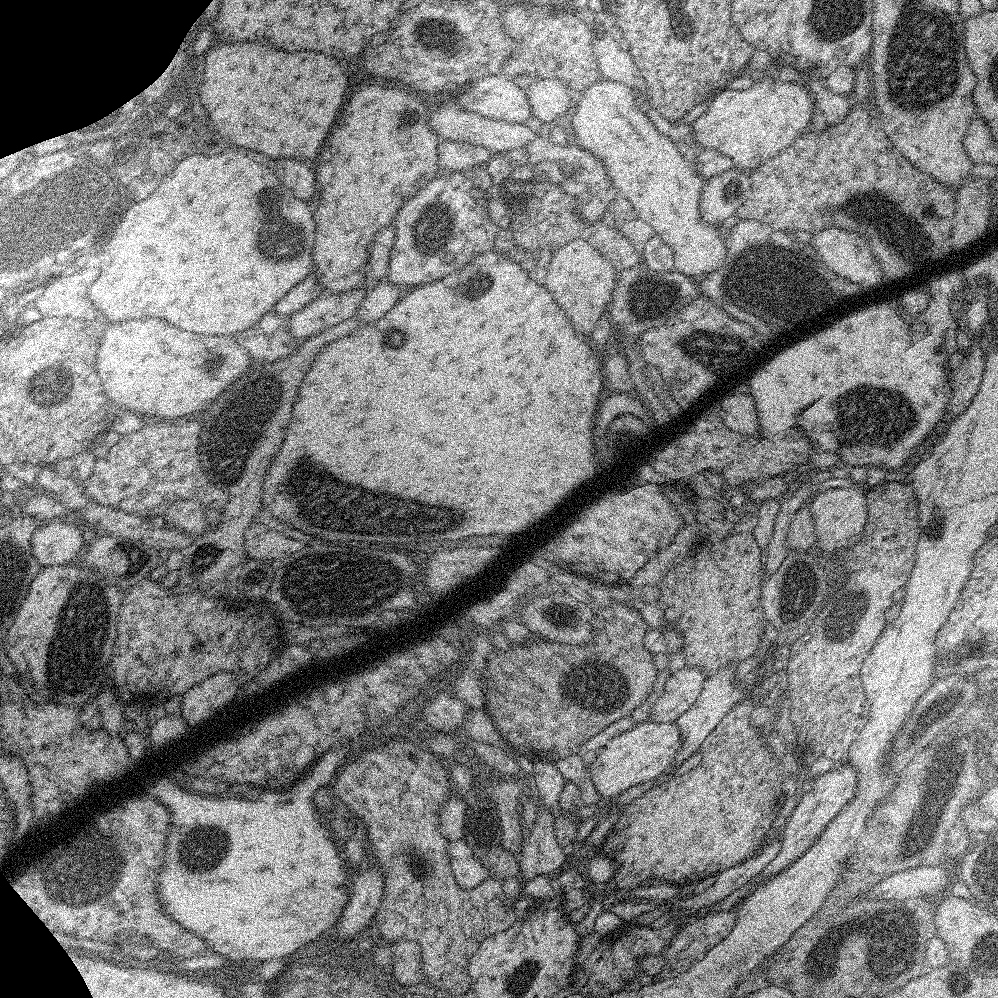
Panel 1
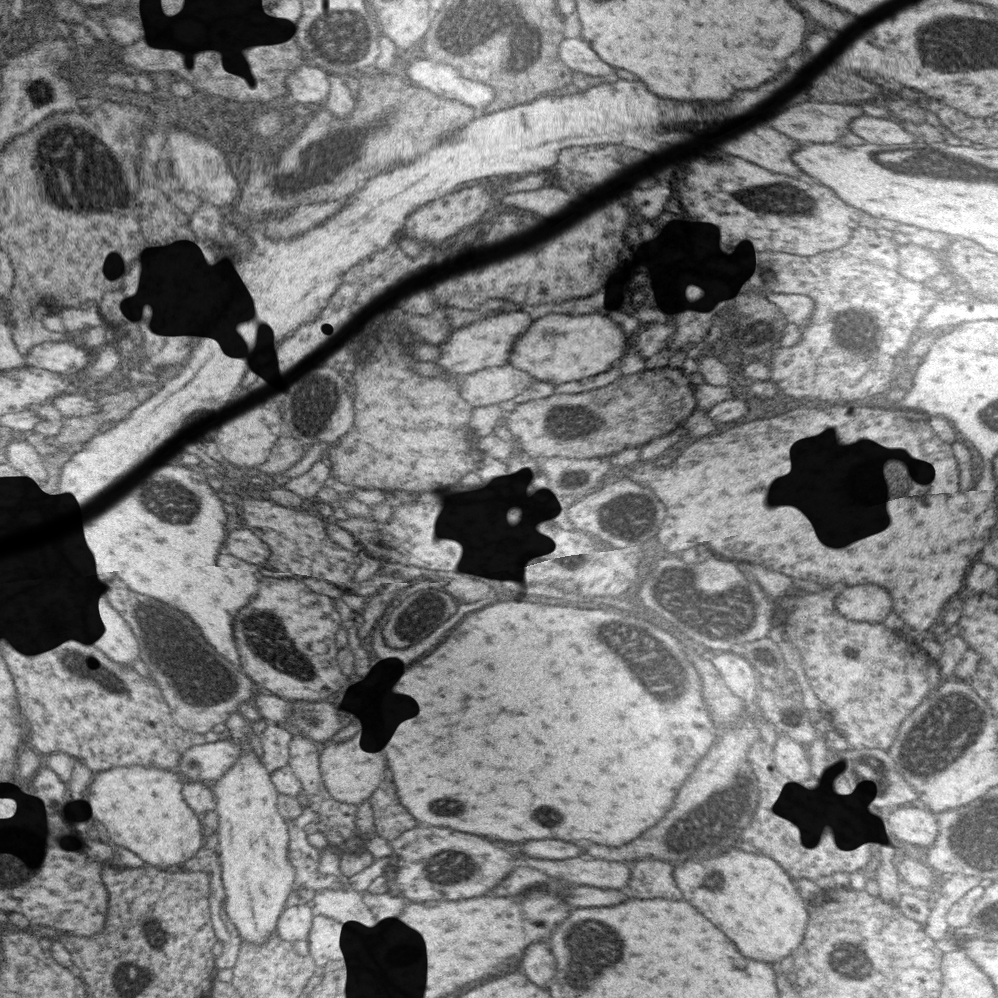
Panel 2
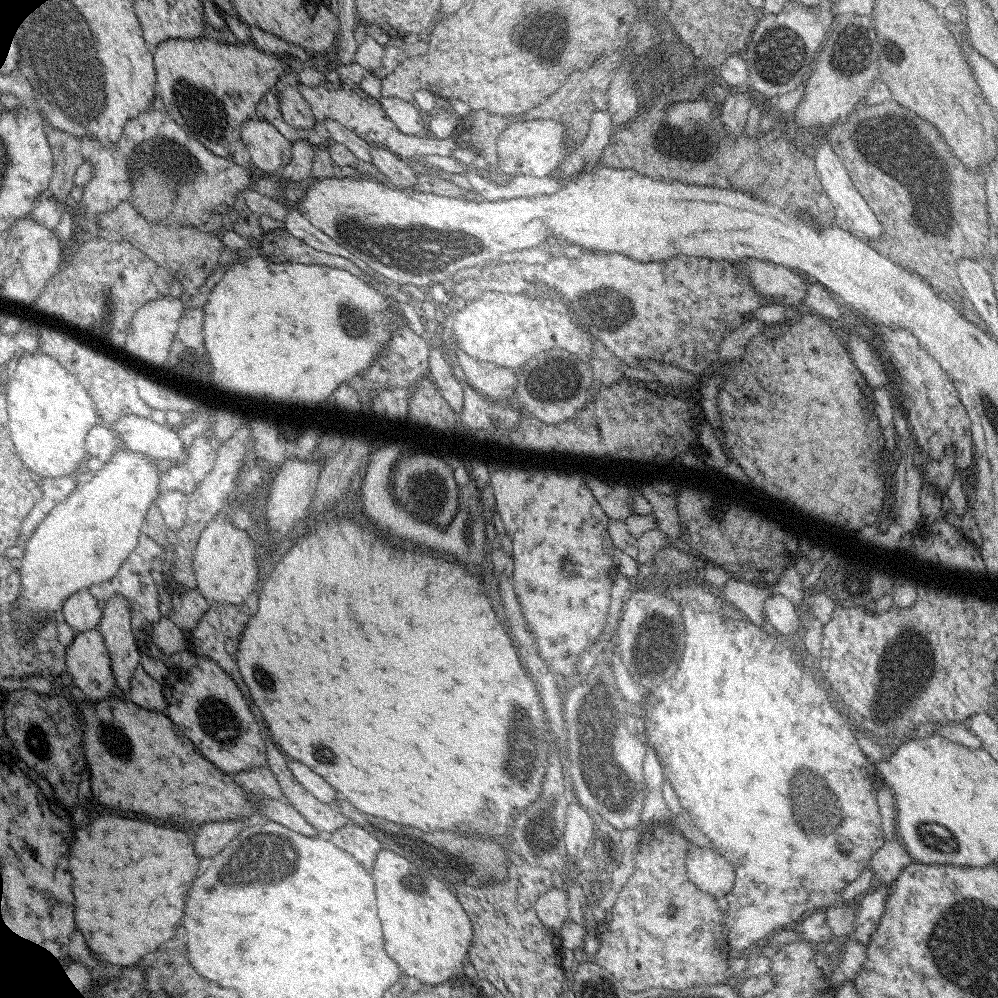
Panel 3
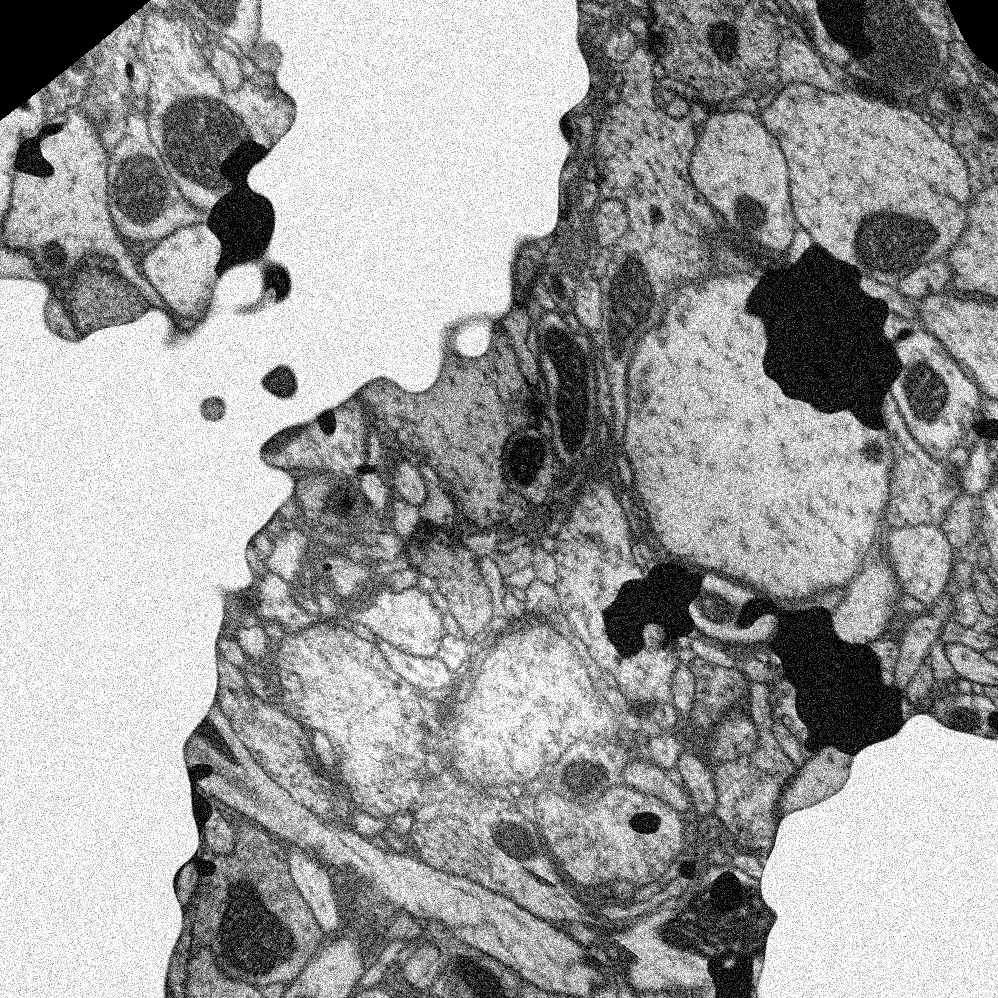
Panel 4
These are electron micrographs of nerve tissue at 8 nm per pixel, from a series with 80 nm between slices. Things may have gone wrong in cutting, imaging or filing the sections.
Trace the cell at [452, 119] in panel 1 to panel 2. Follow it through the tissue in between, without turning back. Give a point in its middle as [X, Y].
[348, 906]

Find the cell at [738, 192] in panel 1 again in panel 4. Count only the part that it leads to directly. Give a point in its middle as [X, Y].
[970, 664]

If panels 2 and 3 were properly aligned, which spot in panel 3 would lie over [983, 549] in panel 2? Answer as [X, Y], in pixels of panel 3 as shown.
[828, 910]

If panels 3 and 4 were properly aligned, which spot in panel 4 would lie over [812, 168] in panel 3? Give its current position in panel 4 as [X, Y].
[344, 923]

